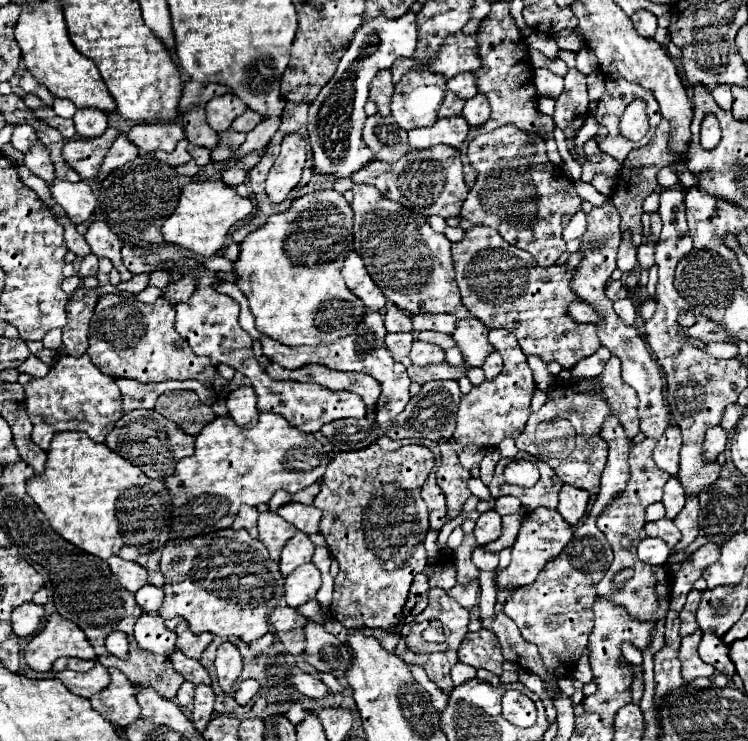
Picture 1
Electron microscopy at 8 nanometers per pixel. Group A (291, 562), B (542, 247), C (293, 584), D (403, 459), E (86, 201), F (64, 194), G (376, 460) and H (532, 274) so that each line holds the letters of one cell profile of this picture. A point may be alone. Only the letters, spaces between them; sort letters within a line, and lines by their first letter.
A
B
C
D G
E F
H

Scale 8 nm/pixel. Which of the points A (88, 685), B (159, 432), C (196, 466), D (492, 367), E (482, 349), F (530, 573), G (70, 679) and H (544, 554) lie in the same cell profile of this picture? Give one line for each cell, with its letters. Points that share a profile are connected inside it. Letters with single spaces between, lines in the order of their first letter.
A G
B
C
D
E
F H

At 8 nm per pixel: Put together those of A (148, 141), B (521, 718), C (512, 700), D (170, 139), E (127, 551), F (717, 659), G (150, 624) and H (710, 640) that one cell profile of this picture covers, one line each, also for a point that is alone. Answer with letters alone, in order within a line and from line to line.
A D
B C
E
F H
G

